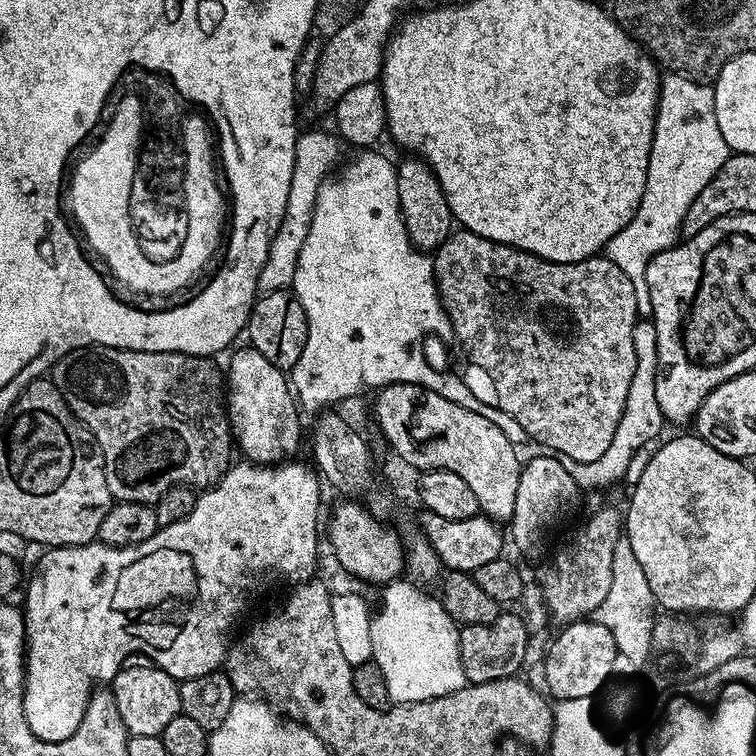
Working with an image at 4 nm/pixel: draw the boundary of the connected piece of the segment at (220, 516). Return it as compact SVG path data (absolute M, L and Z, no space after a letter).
M251 462L233 463L225 472L219 484L203 489L197 495L194 510L173 524L157 527L156 532L146 542L138 542L134 546L115 548L109 544L93 542L79 544L69 548L48 548L45 556L36 564L36 573L28 584L28 593L24 596L22 611L24 613L24 639L26 655L24 657L24 713L26 722L32 728L33 734L39 740L46 742L62 742L78 730L82 722L82 714L86 714L88 699L93 694L99 680L110 682L116 677L116 671L135 652L141 652L141 657L158 662L162 670L169 672L177 682L198 678L202 674L217 671L228 658L230 639L228 635L236 624L236 619L248 608L252 595L267 582L268 576L281 576L291 582L307 582L317 575L316 551L320 548L320 536L316 531L320 528L320 484L322 480L311 467L296 462L281 462L279 464L254 464Z

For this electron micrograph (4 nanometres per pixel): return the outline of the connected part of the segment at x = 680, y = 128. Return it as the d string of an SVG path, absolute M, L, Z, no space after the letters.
M684 80L681 84L665 83L660 89L660 103L656 106L656 133L652 135L652 157L648 160L648 181L642 194L642 202L629 224L618 234L614 234L614 238L610 238L606 249L608 259L613 260L630 277L637 294L645 291L644 275L649 260L657 252L665 252L677 243L676 232L678 236L684 215L690 210L694 198L698 198L698 194L712 181L714 174L722 170L729 155L726 138L722 138L722 130L718 130L712 88L709 85L695 84L692 80Z

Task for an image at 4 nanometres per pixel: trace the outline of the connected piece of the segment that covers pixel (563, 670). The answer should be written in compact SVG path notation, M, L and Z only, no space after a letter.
M595 618L574 620L561 628L564 629L553 638L552 645L544 656L543 687L547 695L557 701L593 698L609 683L608 679L613 679L618 655L614 637Z

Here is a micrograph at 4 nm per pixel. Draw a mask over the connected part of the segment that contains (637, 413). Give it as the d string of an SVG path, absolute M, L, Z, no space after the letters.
M634 331L634 354L636 355L636 376L630 382L630 390L626 398L626 406L622 418L618 422L618 430L614 430L614 438L602 454L598 462L586 462L586 466L565 466L581 489L602 488L606 484L612 484L620 480L628 472L632 464L632 452L639 450L643 444L648 444L660 432L660 427L666 424L662 410L658 406L656 397L656 378L654 369L656 366L656 334L655 331Z

